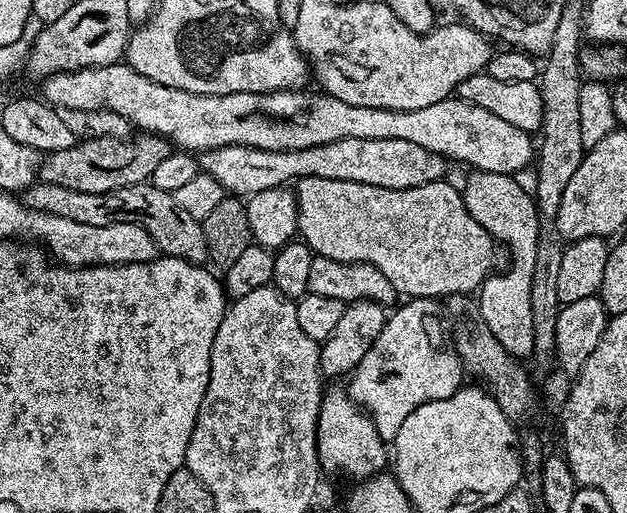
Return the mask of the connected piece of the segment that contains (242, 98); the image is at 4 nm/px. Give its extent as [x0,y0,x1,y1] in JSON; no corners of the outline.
[42,62,537,176]

